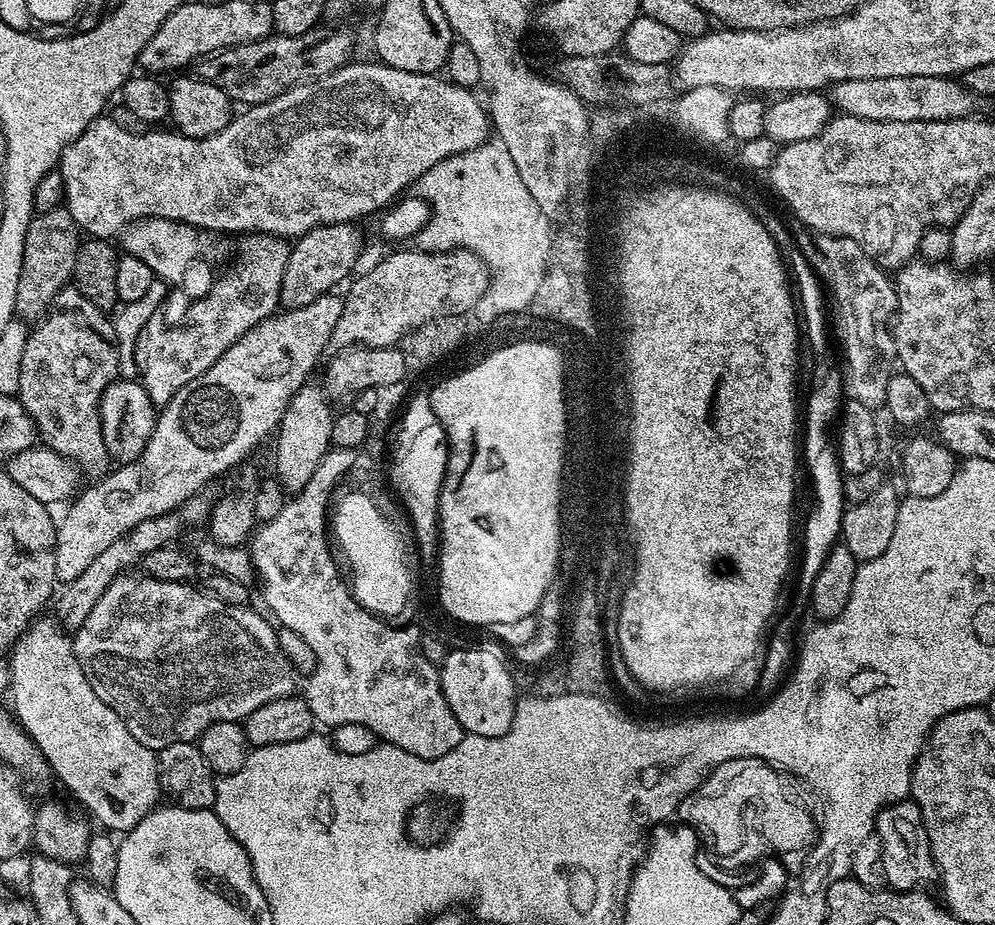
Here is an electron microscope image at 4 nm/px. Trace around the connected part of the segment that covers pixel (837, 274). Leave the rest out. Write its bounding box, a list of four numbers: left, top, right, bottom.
[816,236,896,410]

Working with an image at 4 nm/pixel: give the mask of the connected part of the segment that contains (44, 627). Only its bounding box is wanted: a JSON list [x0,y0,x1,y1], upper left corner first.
[8,614,161,833]

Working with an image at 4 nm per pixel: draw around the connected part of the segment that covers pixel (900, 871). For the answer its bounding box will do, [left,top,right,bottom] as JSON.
[874,798,937,892]

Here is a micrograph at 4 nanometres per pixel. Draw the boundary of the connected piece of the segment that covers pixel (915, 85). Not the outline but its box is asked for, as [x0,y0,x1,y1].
[830,76,974,122]

